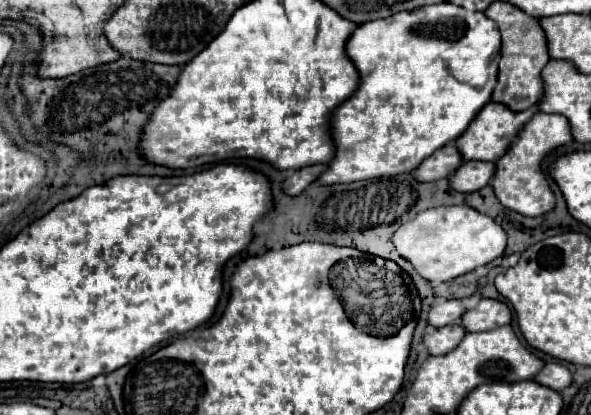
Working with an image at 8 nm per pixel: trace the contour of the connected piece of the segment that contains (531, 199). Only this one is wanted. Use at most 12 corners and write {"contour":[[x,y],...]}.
{"contour":[[536,111],[496,161],[492,189],[520,215],[556,201],[540,169],[572,141],[566,117]]}

